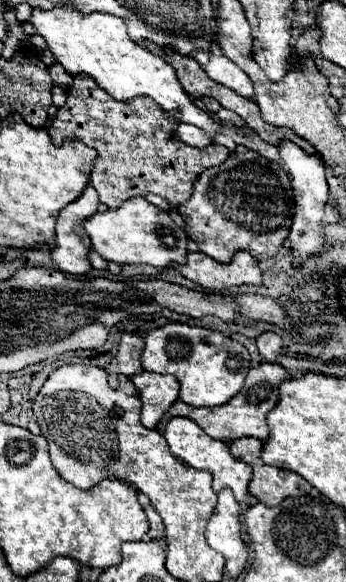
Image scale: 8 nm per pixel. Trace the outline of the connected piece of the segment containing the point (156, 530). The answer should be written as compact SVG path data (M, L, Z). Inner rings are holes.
M148 505L144 511L146 511L146 515L148 515L148 521L150 521L148 537L150 537L150 539L160 539L160 537L164 537L164 523L162 523L160 515L156 513L156 509L154 509L152 505Z

